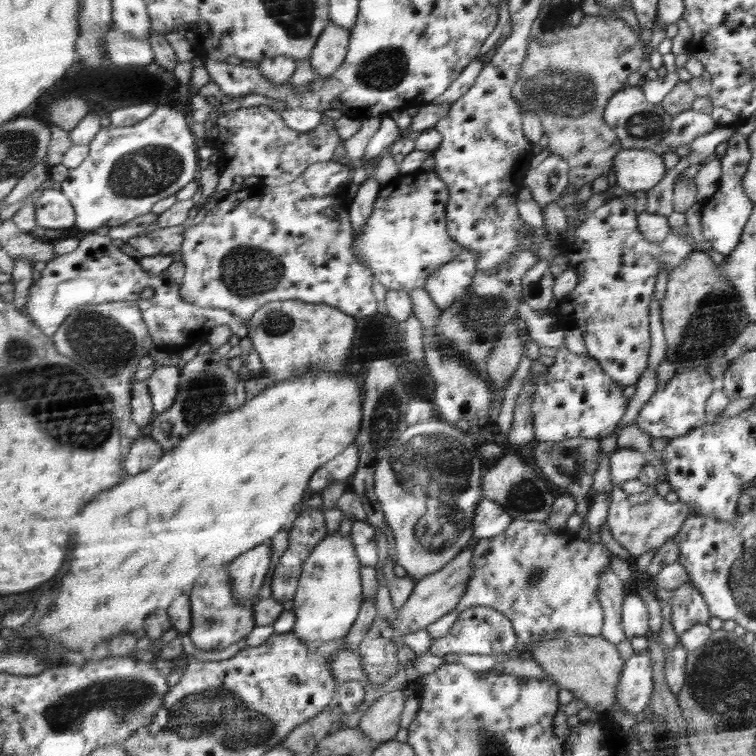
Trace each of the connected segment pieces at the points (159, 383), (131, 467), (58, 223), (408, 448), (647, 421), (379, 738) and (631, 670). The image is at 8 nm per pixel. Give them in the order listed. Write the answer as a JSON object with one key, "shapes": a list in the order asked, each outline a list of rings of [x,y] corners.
{"shapes":[[[[181,365],[160,367],[149,378],[155,411],[158,415],[170,411],[173,407],[180,394],[182,377]]],[[[151,436],[135,441],[128,452],[129,454],[126,455],[125,459],[125,467],[132,476],[150,470],[164,455],[167,455],[167,450],[164,449],[164,446]]],[[[63,189],[44,190],[36,202],[38,225],[49,229],[70,229],[77,224],[76,205]]],[[[437,415],[430,417],[430,420],[407,425],[396,444],[378,463],[374,479],[375,495],[394,533],[396,564],[406,570],[412,584],[448,566],[456,555],[466,549],[466,544],[472,542],[470,526],[475,518],[476,504],[480,502],[480,470],[482,460],[474,440],[466,436],[465,430],[454,428],[452,423],[444,422]]],[[[707,366],[678,370],[665,388],[657,388],[642,407],[634,424],[649,433],[652,438],[672,439],[684,436],[709,420],[705,404],[712,392],[713,380],[707,373]]],[[[405,688],[385,693],[369,706],[358,727],[379,745],[394,739],[400,730],[400,716],[406,700]]],[[[648,648],[627,659],[620,677],[617,702],[624,714],[632,714],[640,721],[654,691],[654,662]]]]}

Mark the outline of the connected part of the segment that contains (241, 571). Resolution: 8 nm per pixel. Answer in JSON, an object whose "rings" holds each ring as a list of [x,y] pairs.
{"rings":[[[268,539],[258,547],[244,552],[227,566],[235,584],[235,596],[238,601],[246,601],[248,597],[254,597],[256,593],[261,592],[264,578],[270,568],[270,560],[272,545]]]}

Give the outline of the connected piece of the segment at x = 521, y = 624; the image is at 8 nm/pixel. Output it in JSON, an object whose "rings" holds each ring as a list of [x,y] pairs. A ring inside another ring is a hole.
{"rings":[[[515,519],[503,534],[496,535],[492,539],[478,539],[473,542],[471,548],[474,556],[475,568],[472,572],[467,595],[460,599],[458,606],[448,612],[442,619],[426,627],[426,634],[431,636],[431,640],[444,638],[450,628],[452,628],[460,612],[475,606],[487,606],[493,608],[510,619],[516,635],[516,647],[507,653],[498,654],[460,654],[448,653],[443,656],[446,663],[460,663],[473,672],[489,671],[495,664],[512,660],[518,656],[526,656],[528,647],[536,643],[538,639],[544,639],[544,635],[576,633],[578,635],[598,636],[603,627],[603,608],[600,604],[598,591],[600,585],[600,575],[606,571],[606,567],[611,566],[612,552],[601,542],[591,543],[580,539],[576,534],[566,530],[564,534],[556,533],[548,524],[535,520]],[[538,571],[540,580],[530,584],[532,573]]]}

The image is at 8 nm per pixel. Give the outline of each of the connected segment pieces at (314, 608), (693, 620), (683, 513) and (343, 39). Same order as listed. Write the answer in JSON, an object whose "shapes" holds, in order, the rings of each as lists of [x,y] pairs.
{"shapes":[[[[338,529],[333,533],[327,532],[327,538],[303,564],[303,574],[292,608],[296,613],[292,633],[306,643],[330,643],[350,634],[363,606],[361,568],[362,562],[352,538],[342,536]]],[[[688,582],[676,590],[657,588],[657,598],[665,600],[672,608],[671,624],[679,637],[695,624],[706,623],[712,616],[694,584]]],[[[639,479],[613,486],[609,499],[607,524],[616,542],[619,542],[634,559],[654,548],[658,550],[668,540],[674,540],[683,530],[684,522],[691,516],[691,510],[685,502],[669,503],[659,495],[651,485]]],[[[330,22],[311,52],[309,60],[313,72],[322,78],[334,75],[347,58],[350,38],[348,29]]]]}

